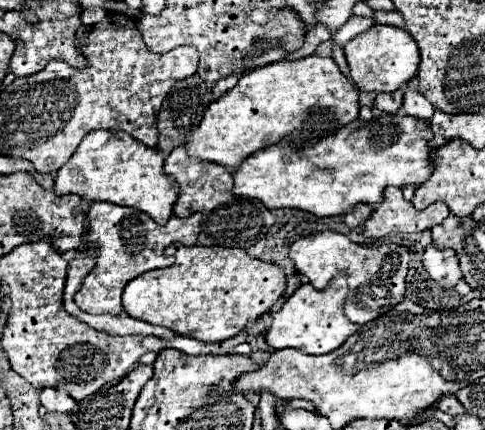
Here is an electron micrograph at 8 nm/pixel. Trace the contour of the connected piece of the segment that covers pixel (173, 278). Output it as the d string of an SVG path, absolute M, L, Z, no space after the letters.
M169 245L165 249L165 255L173 255L177 259L175 265L167 269L153 269L135 277L123 291L123 307L135 319L147 321L151 325L163 325L179 335L199 341L225 341L229 337L235 337L249 323L255 323L263 313L267 313L287 289L285 273L279 265L251 259L245 249Z

